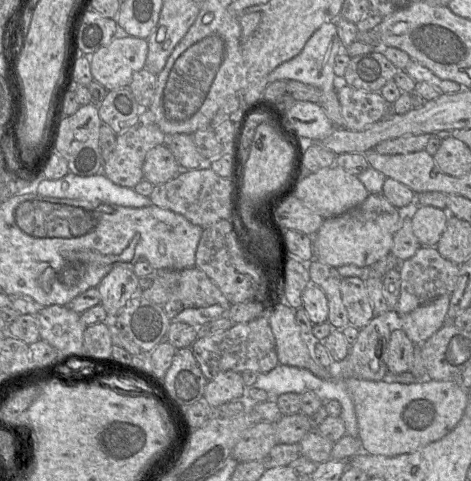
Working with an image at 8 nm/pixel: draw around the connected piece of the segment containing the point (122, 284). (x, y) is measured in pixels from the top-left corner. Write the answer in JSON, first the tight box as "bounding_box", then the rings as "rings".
{"bounding_box":[97,266,143,318],"rings":[[[116,266],[100,281],[97,286],[100,304],[109,318],[116,316],[133,295],[143,291],[138,279],[131,267]]]}

